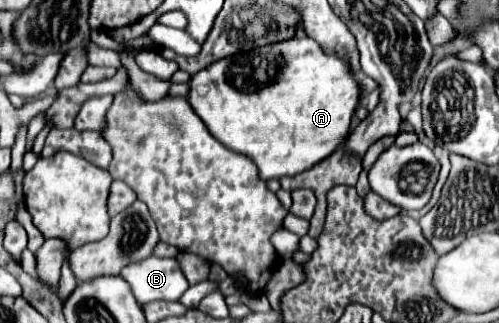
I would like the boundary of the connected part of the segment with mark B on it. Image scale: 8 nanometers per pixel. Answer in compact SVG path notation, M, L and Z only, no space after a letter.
M150 256L128 264L122 268L122 278L132 286L140 304L152 300L180 300L188 288L188 280L184 278L176 258Z

